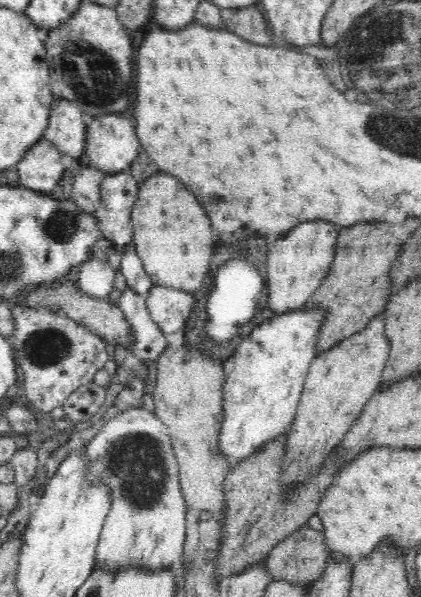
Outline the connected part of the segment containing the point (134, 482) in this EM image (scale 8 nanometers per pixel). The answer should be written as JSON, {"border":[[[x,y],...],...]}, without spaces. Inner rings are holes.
{"border":[[[131,407],[117,417],[103,420],[101,429],[86,445],[87,481],[105,482],[111,492],[112,507],[105,518],[95,551],[95,568],[141,568],[157,571],[161,568],[175,568],[182,557],[186,536],[187,504],[179,483],[179,464],[168,428],[154,412]]]}

